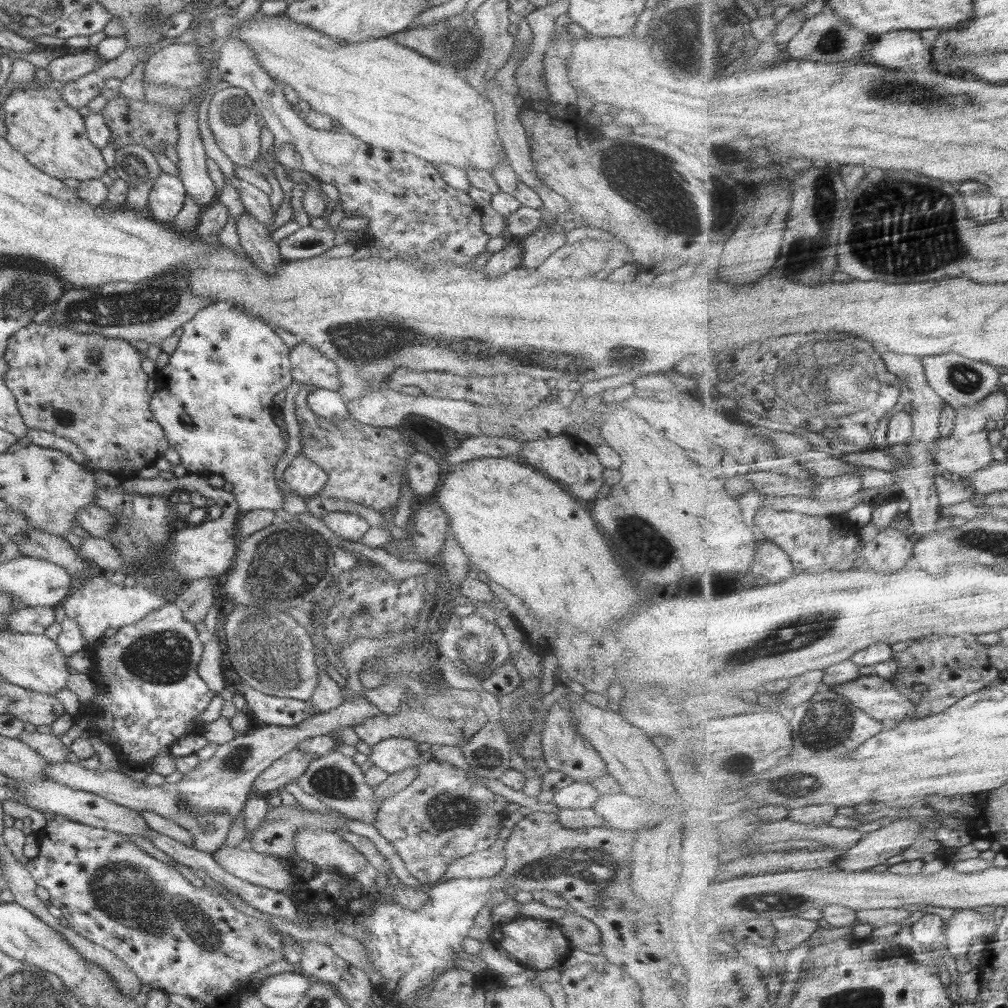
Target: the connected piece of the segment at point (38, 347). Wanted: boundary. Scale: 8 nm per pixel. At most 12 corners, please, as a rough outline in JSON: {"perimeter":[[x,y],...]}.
{"perimeter":[[32,322],[3,383],[119,481],[171,447],[127,340]]}

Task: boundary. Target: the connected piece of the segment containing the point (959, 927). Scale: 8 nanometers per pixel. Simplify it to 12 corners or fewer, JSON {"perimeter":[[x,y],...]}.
{"perimeter":[[956,912],[946,931],[948,952],[968,958],[970,948],[997,933],[989,914]]}

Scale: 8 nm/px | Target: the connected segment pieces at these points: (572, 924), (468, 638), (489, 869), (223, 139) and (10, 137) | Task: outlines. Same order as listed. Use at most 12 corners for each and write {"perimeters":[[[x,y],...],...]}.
{"perimeters":[[[574,910],[556,923],[572,948],[601,944],[599,928]],[[452,612],[438,655],[488,679],[510,647],[495,621]],[[483,850],[448,865],[443,880],[490,879],[501,872],[500,851]],[[238,87],[208,106],[216,144],[238,166],[255,167],[258,110]],[[14,88],[3,137],[41,172],[101,179],[84,112]]]}

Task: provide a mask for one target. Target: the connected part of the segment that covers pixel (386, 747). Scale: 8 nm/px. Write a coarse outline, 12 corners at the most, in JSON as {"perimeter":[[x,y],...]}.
{"perimeter":[[386,738],[369,760],[388,774],[424,760],[418,743]]}

